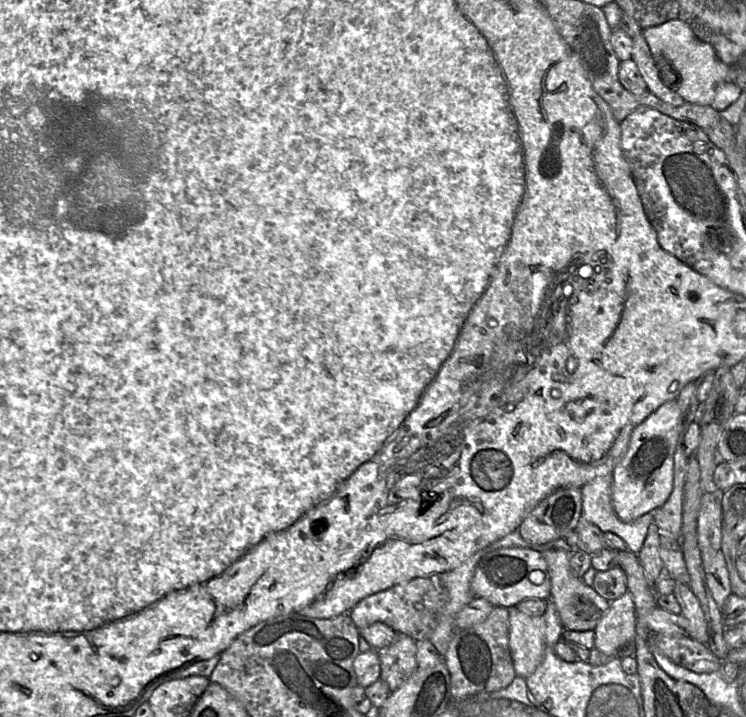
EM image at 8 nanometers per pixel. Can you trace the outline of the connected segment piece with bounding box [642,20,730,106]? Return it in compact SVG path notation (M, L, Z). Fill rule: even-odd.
M672 20L662 25L643 30L643 36L650 48L655 62L662 68L670 82L676 82L673 89L685 102L698 105L711 105L719 88L725 83L730 66L723 63L714 48L693 33L690 26L681 20ZM668 61L671 67L664 64Z

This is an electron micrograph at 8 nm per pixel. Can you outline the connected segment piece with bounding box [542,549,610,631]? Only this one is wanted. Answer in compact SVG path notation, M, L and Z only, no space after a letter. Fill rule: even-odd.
M562 549L543 550L551 579L550 598L555 604L564 629L572 631L595 630L597 624L609 609L610 602L601 597L592 586L576 577L570 568L571 552Z

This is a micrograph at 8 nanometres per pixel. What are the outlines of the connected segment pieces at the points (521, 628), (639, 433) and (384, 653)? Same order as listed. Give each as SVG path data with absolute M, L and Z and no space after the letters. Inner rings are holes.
M516 606L509 612L509 647L516 676L528 677L541 664L545 650L546 623L543 615L530 616Z
M676 399L663 403L634 428L623 457L611 473L612 505L620 520L633 522L667 501L673 488L674 453L683 431L683 415Z
M398 635L398 639L390 646L375 650L380 660L380 679L388 684L392 692L419 668L416 643L407 635Z

